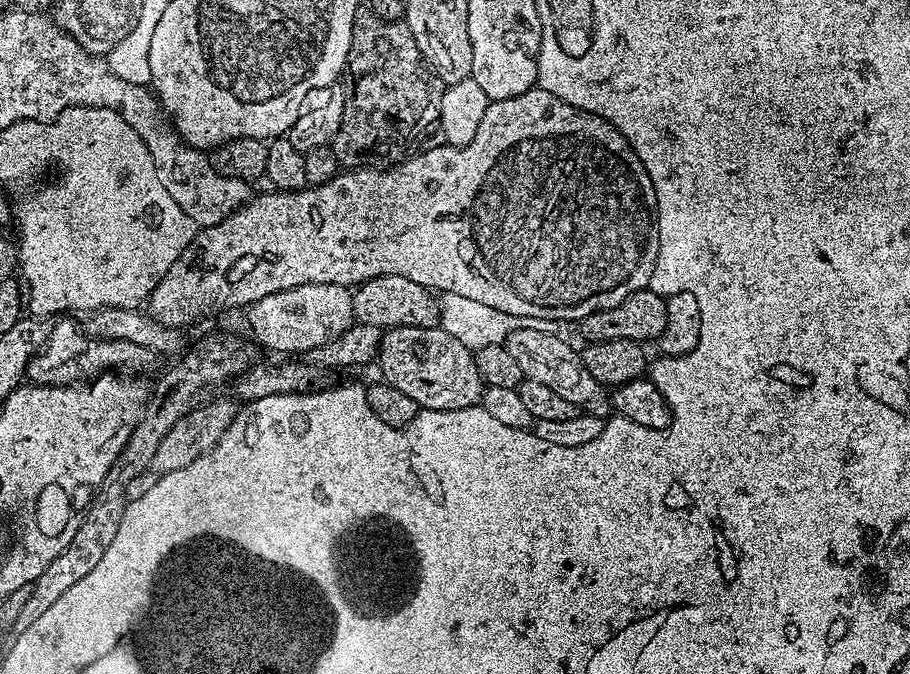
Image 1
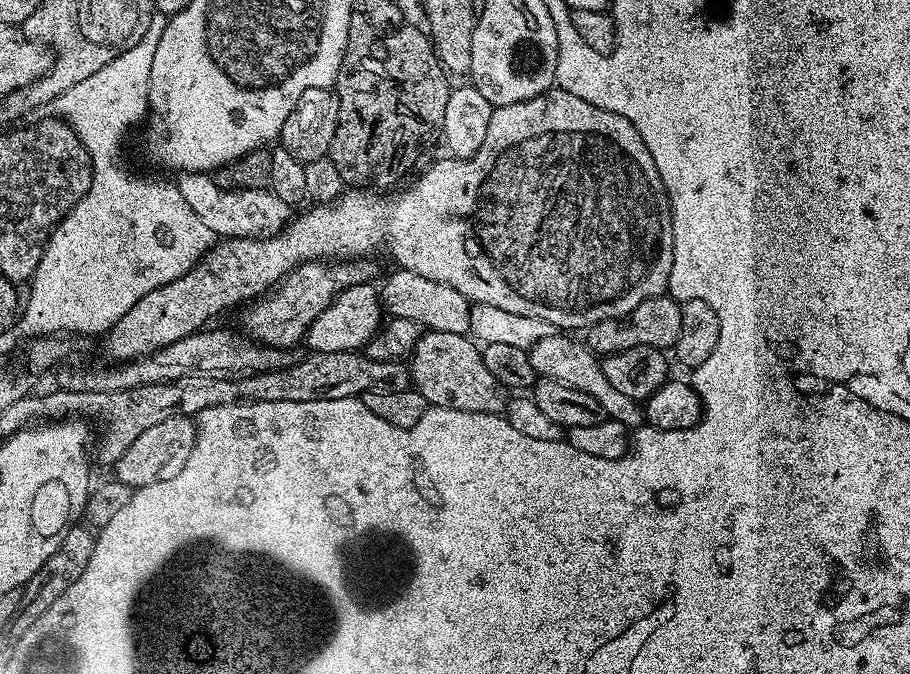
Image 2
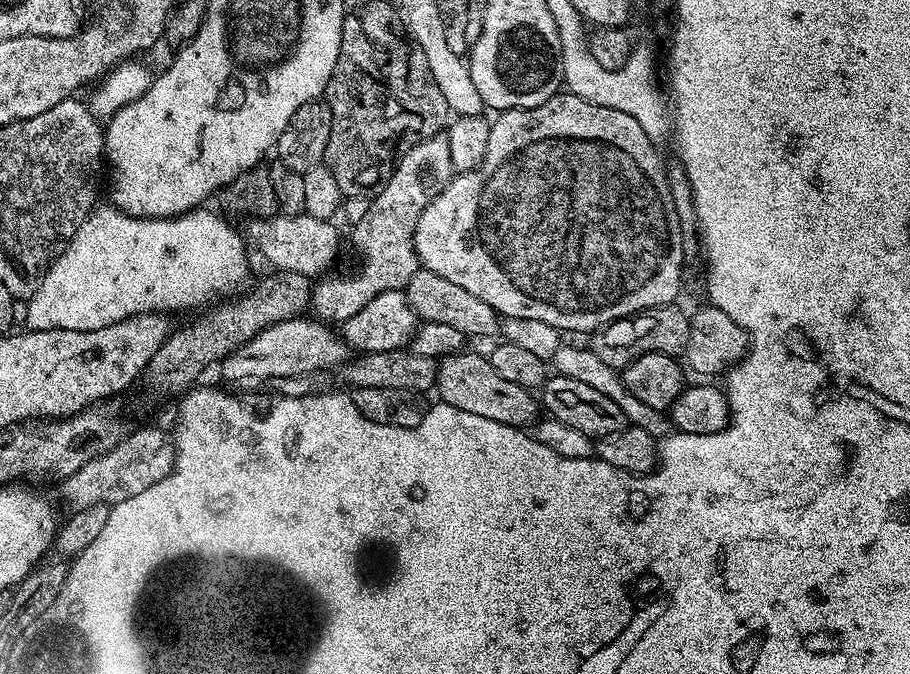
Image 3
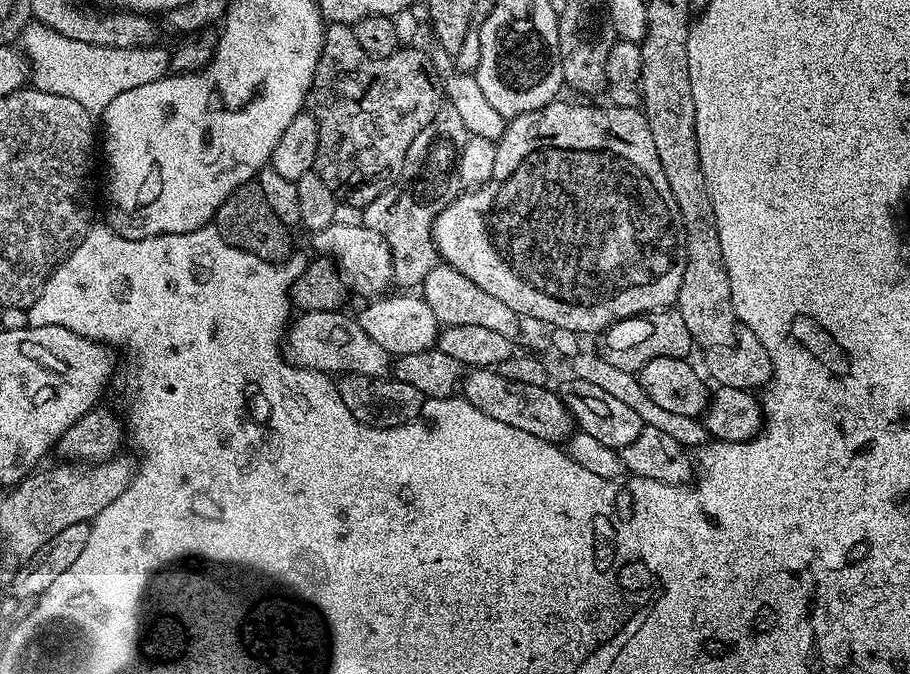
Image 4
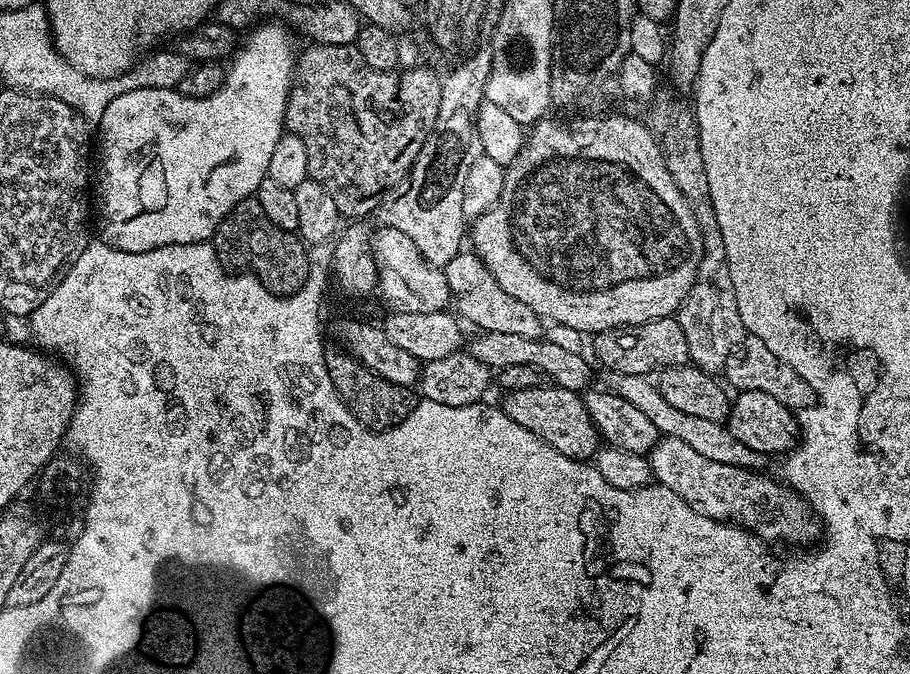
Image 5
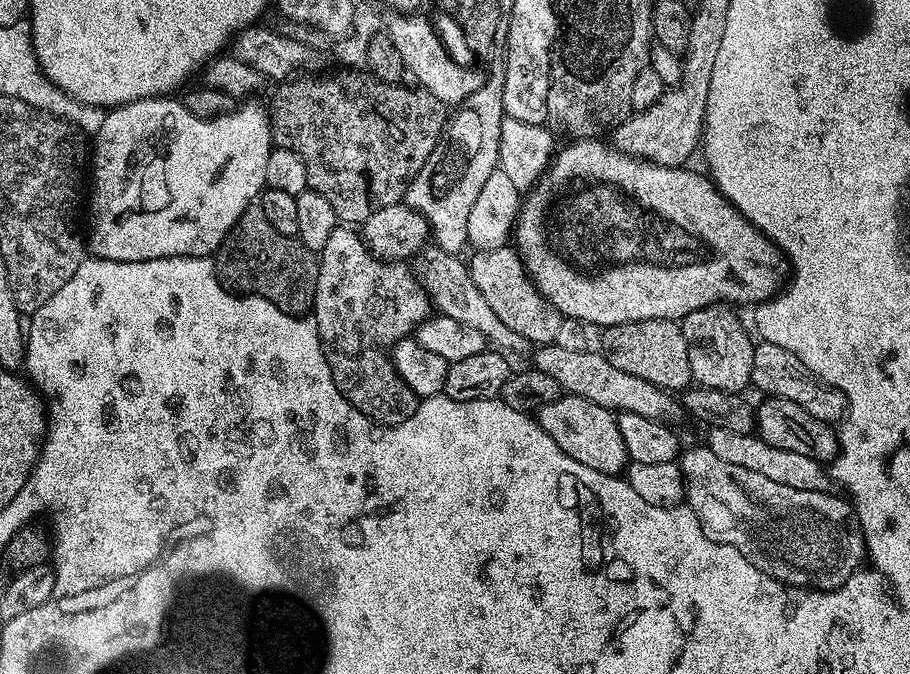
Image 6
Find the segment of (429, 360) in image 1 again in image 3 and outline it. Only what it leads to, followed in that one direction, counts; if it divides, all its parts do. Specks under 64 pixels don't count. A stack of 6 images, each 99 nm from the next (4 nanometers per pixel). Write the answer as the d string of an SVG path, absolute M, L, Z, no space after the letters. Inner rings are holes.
M457 350L443 357L436 370L435 391L440 391L439 399L458 410L466 410L466 414L478 414L478 418L490 418L494 422L502 422L506 426L524 428L537 419L538 400L529 389L501 378L498 370L490 366L487 355L479 356L469 350Z

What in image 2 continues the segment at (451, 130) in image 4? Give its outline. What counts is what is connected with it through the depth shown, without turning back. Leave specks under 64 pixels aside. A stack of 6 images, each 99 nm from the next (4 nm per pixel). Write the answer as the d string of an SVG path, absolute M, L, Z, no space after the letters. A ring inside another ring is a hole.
M357 258L347 262L328 263L323 260L312 260L309 264L301 264L293 272L289 272L278 287L267 297L251 305L252 308L244 316L243 331L251 339L267 344L270 348L291 349L305 339L308 327L336 300L336 294L355 284L366 284L375 281L376 268L364 258Z

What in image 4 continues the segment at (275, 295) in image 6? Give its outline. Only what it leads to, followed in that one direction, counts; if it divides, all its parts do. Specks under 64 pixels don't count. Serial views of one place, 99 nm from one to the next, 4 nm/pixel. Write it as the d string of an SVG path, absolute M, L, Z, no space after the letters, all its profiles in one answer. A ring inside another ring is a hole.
M259 182L243 184L222 202L214 217L214 226L222 234L222 238L230 246L241 248L249 256L257 256L267 260L270 264L285 263L285 259L292 252L292 236L289 225L280 221L278 214L270 210L266 202L266 194L262 194Z

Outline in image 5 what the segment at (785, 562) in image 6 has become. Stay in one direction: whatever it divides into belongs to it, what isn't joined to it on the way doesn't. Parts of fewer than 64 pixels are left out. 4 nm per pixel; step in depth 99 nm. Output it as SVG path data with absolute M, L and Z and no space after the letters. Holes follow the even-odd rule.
M661 436L652 448L650 463L652 475L662 487L674 490L674 494L678 494L678 498L682 498L691 508L698 510L698 514L709 516L712 520L731 522L746 528L765 542L785 540L788 544L808 544L816 535L821 535L822 524L813 512L811 504L787 484L779 479L776 481L768 476L760 476L764 474L750 468L735 468L722 466L722 462L710 462L710 458L698 454L698 450L693 450L687 442L682 442L682 438Z

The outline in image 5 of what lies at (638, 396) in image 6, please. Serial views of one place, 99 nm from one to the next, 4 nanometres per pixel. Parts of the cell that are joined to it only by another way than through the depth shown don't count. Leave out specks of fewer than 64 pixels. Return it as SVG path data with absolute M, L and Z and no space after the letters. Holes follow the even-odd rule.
M481 331L467 345L467 352L478 362L482 362L488 368L499 370L506 366L534 366L555 387L565 388L583 393L589 387L592 380L592 368L572 348L564 344L555 344L552 340L541 338L522 338L522 334L498 334L497 332Z

